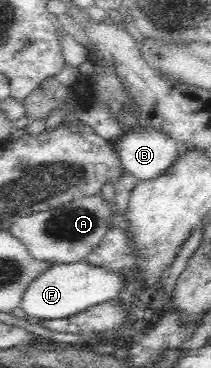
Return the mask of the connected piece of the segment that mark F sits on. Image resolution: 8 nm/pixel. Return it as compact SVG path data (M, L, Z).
M83 259L82 261L52 264L28 284L19 307L26 316L35 316L41 320L67 318L95 304L117 299L125 288L125 274L97 267Z

